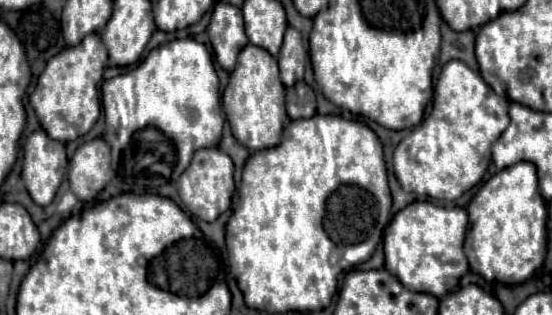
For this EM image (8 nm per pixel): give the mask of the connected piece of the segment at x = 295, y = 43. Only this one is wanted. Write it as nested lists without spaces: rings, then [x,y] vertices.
[[[289,27],[279,55],[279,71],[285,87],[291,87],[293,83],[303,79],[305,63],[307,63],[307,49],[303,47],[301,33],[295,27]]]

